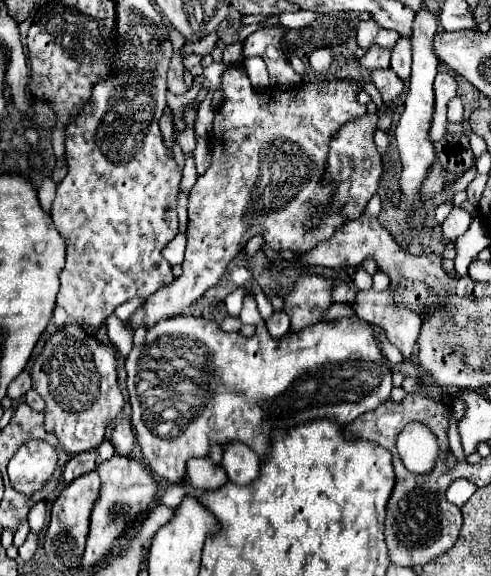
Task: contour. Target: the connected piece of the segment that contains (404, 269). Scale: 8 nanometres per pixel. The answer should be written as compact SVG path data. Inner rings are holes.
M361 213L359 219L345 223L345 227L341 227L329 241L317 245L315 249L311 249L309 253L301 255L299 261L307 263L307 265L321 265L321 267L329 267L329 269L343 269L343 267L359 267L363 263L363 259L373 257L377 261L377 267L383 269L391 283L395 283L397 295L395 299L401 303L407 303L409 307L413 307L414 311L419 314L425 312L425 299L431 291L437 293L439 297L445 297L447 293L455 293L461 297L469 297L473 293L473 285L475 281L469 279L469 275L465 275L463 279L459 277L449 277L443 269L441 269L441 257L439 255L411 255L409 251L405 251L403 247L399 247L395 243L395 239L391 237L391 233L379 225L379 221L375 217L369 217L367 213Z

